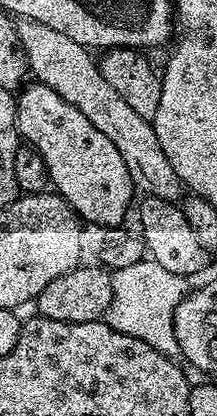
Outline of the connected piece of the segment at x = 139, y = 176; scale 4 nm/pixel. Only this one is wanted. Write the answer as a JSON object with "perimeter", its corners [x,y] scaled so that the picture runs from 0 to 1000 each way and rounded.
{"perimeter":[[[97,48],[74,55],[74,67],[147,185],[235,212],[235,221],[272,221],[309,250],[364,260],[364,269],[382,269],[382,279],[401,279],[401,288],[530,346],[548,375],[567,375],[567,394],[585,394],[585,413],[604,413],[618,450],[654,469],[829,488],[843,476],[834,435],[816,430],[806,404],[788,404],[788,385],[770,385],[751,356],[733,356],[733,327],[714,327],[700,291],[641,279],[641,269],[622,269],[622,260],[604,260],[604,250],[475,192],[465,161],[410,132],[424,127],[396,111],[327,96],[327,87],[290,87],[290,77],[253,77],[253,67],[217,67],[217,58]]]}

